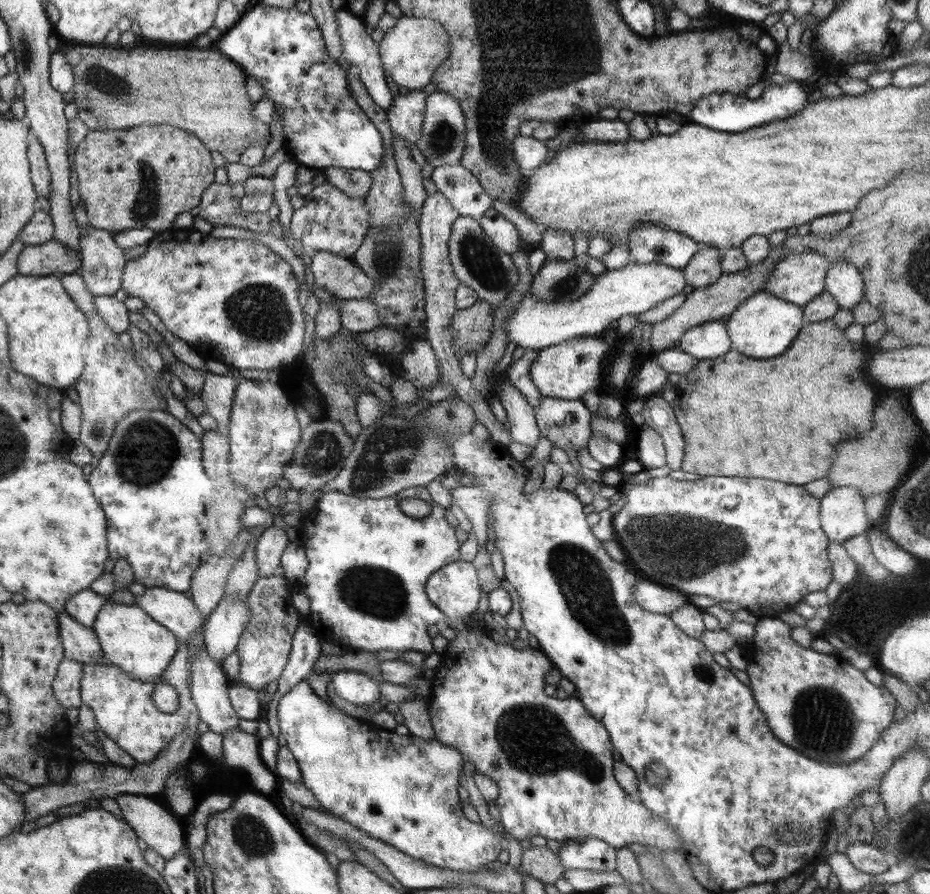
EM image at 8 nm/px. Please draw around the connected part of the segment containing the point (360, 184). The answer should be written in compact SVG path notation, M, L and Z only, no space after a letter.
M338 167L325 168L322 172L332 186L339 188L350 198L366 196L372 186L371 172Z

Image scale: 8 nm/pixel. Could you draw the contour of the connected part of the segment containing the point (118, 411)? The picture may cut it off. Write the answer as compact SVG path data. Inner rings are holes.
M78 273L64 275L61 278L66 292L73 297L78 308L89 317L90 337L85 348L85 371L71 392L81 407L81 431L78 440L90 449L98 459L108 451L109 440L115 434L119 422L134 410L166 410L164 398L156 396L151 377L140 368L126 348L120 344L118 334L102 320L103 316L95 307L95 297L90 292L84 278Z

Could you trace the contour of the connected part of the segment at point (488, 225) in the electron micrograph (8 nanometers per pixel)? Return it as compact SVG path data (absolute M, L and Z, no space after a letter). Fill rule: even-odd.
M490 207L479 220L483 233L490 238L496 248L511 255L524 243L511 221L499 214L494 207Z

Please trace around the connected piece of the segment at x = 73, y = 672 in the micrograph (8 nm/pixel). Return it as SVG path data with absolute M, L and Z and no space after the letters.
M64 658L58 668L56 678L53 680L53 695L66 712L69 708L80 708L80 677L82 663L71 658Z

